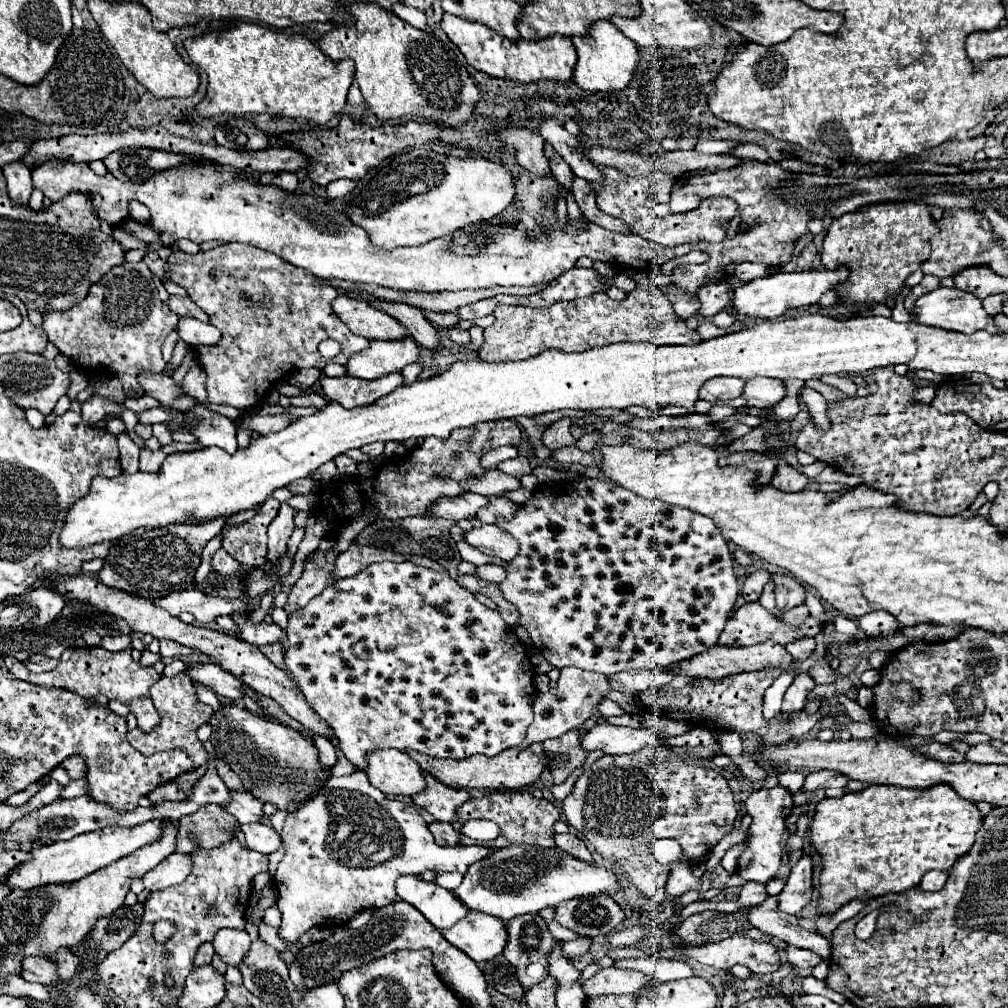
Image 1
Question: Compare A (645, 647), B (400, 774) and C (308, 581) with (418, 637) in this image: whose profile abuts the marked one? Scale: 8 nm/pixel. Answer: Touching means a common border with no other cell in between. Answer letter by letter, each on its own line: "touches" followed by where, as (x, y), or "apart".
A: touches (533, 717)
B: touches (368, 753)
C: touches (312, 598)

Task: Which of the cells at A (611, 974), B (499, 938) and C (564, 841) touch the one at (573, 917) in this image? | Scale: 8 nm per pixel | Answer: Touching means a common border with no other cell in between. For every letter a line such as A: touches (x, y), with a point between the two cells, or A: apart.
A: apart
B: apart
C: apart

